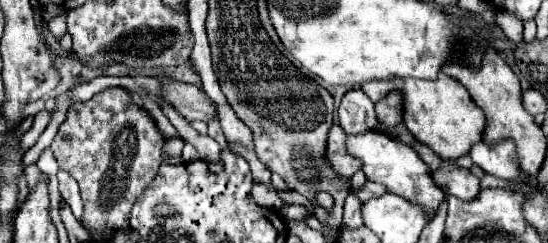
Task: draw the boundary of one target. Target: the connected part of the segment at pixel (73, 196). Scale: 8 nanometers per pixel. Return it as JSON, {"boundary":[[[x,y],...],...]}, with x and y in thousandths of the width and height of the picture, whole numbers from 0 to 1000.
{"boundary":[[[109,700],[106,708],[106,749],[109,749],[113,815],[124,831],[124,848],[135,872],[135,889],[146,905],[146,889],[150,889],[150,823],[146,823],[146,790],[142,790],[139,741],[128,716],[120,716],[117,700]]]}

